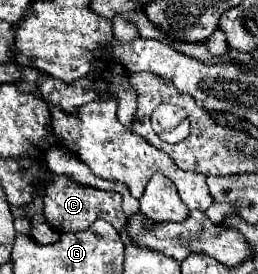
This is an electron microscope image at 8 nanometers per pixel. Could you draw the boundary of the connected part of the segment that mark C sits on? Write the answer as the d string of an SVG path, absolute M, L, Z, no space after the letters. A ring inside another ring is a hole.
M52 175L52 181L46 185L46 199L44 199L44 217L46 223L56 233L76 233L88 229L96 219L104 219L120 231L126 225L126 215L122 211L122 195L116 191L102 191L90 185L80 185L66 175Z

